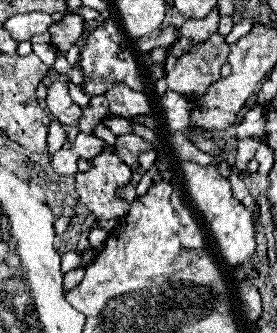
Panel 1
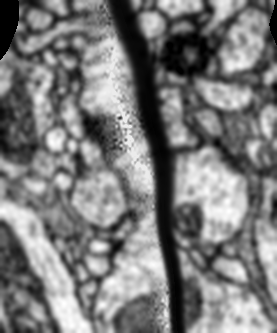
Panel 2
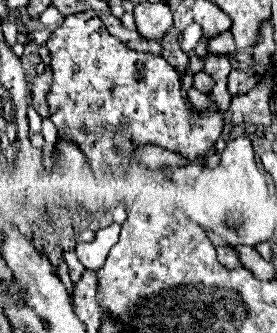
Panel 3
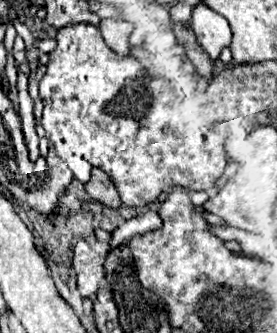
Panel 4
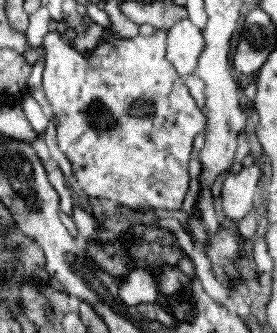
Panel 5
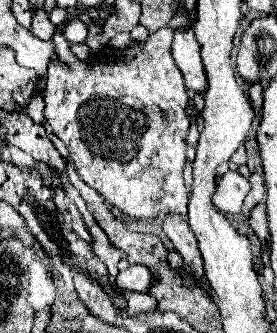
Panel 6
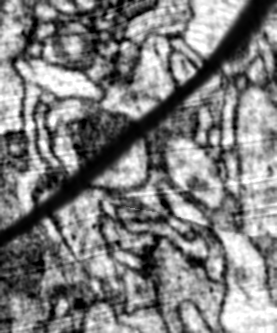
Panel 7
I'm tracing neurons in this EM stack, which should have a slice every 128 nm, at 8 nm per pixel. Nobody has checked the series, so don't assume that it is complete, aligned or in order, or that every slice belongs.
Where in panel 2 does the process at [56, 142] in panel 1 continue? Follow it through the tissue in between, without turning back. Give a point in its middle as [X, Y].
[55, 141]

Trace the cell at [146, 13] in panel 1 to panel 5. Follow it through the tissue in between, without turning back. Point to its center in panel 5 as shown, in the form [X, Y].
[186, 43]

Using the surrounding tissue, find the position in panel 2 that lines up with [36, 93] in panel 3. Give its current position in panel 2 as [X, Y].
[64, 101]

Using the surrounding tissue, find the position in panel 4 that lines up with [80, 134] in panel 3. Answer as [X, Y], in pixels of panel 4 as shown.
[73, 147]

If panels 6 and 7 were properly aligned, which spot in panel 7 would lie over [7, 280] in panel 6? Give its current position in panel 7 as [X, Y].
[14, 271]

